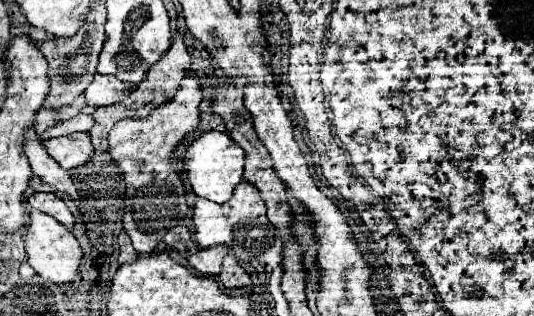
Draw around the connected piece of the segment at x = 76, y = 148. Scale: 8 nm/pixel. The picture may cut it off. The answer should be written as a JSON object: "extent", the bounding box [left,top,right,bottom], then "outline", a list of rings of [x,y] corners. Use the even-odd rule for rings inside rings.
{"extent":[44,132,94,168],"outline":[[[76,132],[70,136],[60,136],[60,138],[50,138],[44,142],[48,154],[64,168],[76,168],[88,162],[90,154],[94,152],[94,146],[90,142],[90,136],[84,132]]]}

